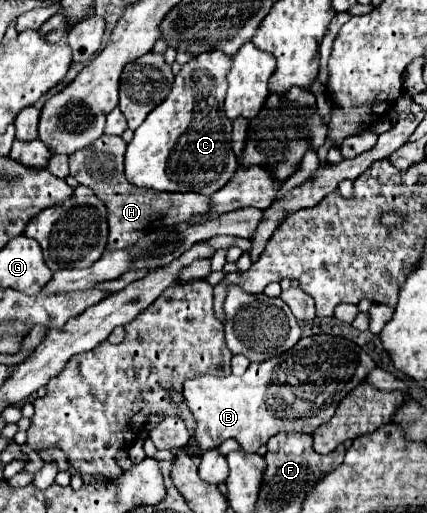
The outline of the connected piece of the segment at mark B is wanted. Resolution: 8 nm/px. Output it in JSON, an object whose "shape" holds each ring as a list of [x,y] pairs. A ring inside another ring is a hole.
{"shape":[[[319,334],[311,338],[301,338],[291,350],[287,350],[279,360],[265,360],[265,362],[251,362],[243,376],[201,376],[193,380],[185,380],[183,396],[189,404],[197,420],[195,440],[201,450],[217,448],[227,438],[237,438],[241,448],[247,452],[257,452],[261,444],[265,444],[271,436],[279,432],[305,432],[313,434],[321,424],[331,420],[339,402],[355,390],[359,384],[365,382],[371,370],[375,370],[373,358],[361,350],[355,342],[339,336]]]}

